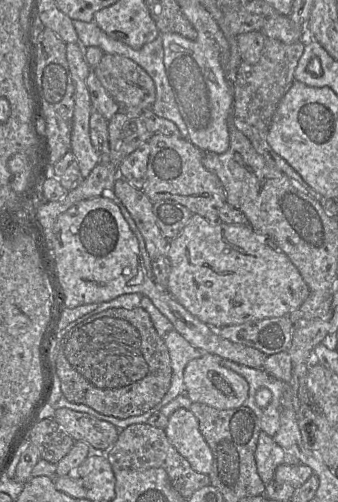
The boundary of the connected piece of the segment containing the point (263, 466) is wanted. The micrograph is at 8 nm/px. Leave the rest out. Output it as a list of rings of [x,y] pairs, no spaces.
[[[261,431],[255,450],[258,475],[266,485],[274,479],[276,468],[283,463],[284,449],[265,432]]]

